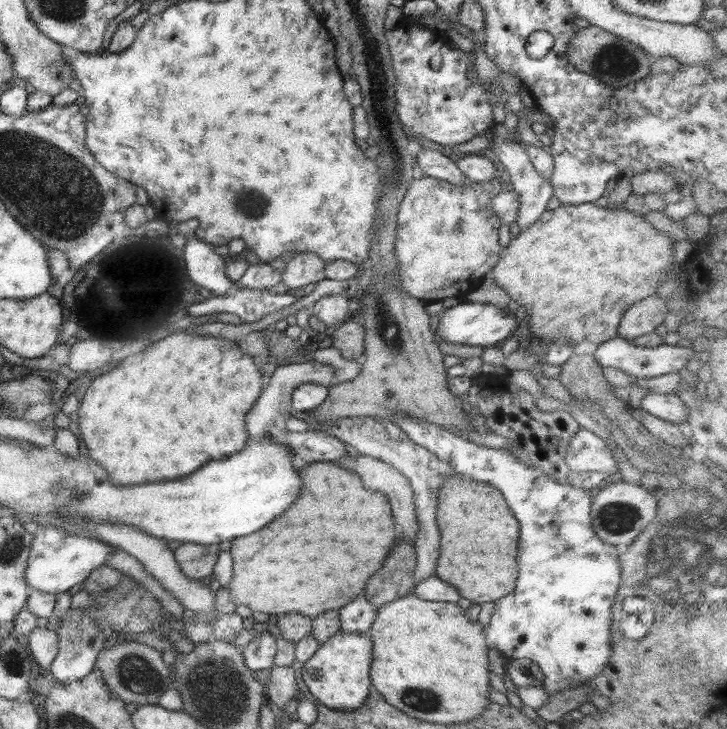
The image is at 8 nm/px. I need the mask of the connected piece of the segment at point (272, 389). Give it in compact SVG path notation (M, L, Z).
M307 360L304 363L279 365L275 368L266 388L263 388L259 397L257 397L255 406L252 406L251 409L249 409L249 414L245 416L247 438L261 440L265 437L269 437L269 439L273 439L275 443L284 443L285 420L295 414L290 406L290 395L293 389L305 382L321 384L321 386L326 387L327 384L329 384L329 380L333 378L333 371L333 367L318 363L314 360Z

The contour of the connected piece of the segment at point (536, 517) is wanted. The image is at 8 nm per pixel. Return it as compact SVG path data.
M401 414L401 416L393 416L391 420L398 428L401 428L407 438L413 441L415 444L422 446L425 450L434 454L441 460L441 462L447 462L456 474L471 478L473 481L480 483L488 483L492 485L497 490L499 490L509 506L509 510L513 512L513 518L517 520L519 524L519 546L517 546L517 578L515 581L515 586L511 593L506 594L501 598L497 598L493 601L493 611L491 611L491 619L485 629L484 642L488 649L493 649L497 651L500 655L507 659L517 659L523 658L526 660L531 660L537 669L543 674L543 690L546 693L547 698L554 693L568 690L573 687L579 686L579 684L590 684L590 679L597 677L601 670L608 663L608 659L611 655L611 640L610 640L610 627L615 625L613 620L612 604L615 598L615 592L617 592L619 578L621 578L621 569L619 569L619 559L617 559L617 550L613 545L607 544L593 531L591 527L591 517L589 516L589 506L591 506L591 500L593 492L589 490L583 490L581 488L572 487L569 485L563 485L555 477L549 477L545 475L541 469L533 467L531 465L525 465L521 461L517 461L507 449L495 449L486 447L483 445L475 444L473 441L467 441L463 439L462 436L457 436L450 431L444 430L443 428L434 426L433 424L428 424L429 422L423 422L419 418L411 418L407 414Z

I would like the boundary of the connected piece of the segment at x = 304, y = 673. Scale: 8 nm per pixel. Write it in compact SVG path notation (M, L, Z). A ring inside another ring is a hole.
M340 631L327 638L313 656L302 664L301 678L311 696L315 697L321 705L336 711L351 711L365 704L370 694L371 656L372 643L367 635Z

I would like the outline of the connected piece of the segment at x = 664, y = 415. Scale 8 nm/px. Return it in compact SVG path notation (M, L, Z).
M648 392L640 400L640 408L655 418L673 424L685 421L685 404L673 393Z

